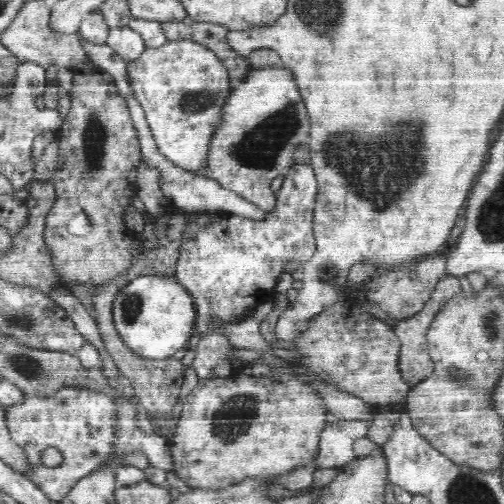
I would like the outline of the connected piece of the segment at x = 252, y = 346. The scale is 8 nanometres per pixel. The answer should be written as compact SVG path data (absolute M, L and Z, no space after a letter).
M271 303L260 304L260 307L254 312L250 318L246 318L244 322L239 324L221 324L218 318L212 320L212 329L220 329L225 332L226 337L230 339L230 343L235 348L246 350L254 350L260 354L259 358L264 362L267 362L270 367L274 369L282 369L287 366L286 361L283 358L274 354L274 349L267 342L260 333L260 323L264 322L268 315L274 310L274 306Z

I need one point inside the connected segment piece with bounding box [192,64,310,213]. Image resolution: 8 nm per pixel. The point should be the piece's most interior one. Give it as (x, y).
(264, 119)

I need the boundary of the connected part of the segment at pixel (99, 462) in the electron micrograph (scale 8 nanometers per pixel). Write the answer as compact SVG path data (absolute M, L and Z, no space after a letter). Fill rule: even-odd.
M64 386L53 396L39 396L30 392L26 393L25 397L26 400L22 404L5 408L4 420L10 431L10 436L18 445L21 445L30 460L30 471L26 472L26 476L53 501L59 502L73 484L76 484L84 476L98 471L98 468L105 467L107 463L134 465L142 470L150 465L148 458L140 450L125 454L122 456L122 460L113 460L113 456L117 455L117 408L114 405L114 400L103 392L91 392L87 388ZM48 447L56 447L60 450L63 455L63 462L60 465L56 467L42 465L40 458L42 458L42 452Z

